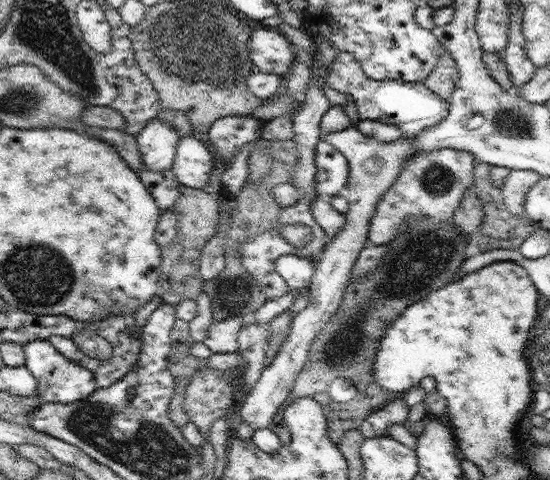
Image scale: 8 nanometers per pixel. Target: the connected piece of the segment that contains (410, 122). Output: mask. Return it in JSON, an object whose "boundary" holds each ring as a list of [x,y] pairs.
{"boundary":[[[338,52],[325,78],[327,85],[350,95],[354,99],[359,119],[378,120],[398,126],[408,138],[414,138],[422,130],[436,126],[450,111],[450,103],[430,91],[424,82],[405,82],[402,80],[375,80],[366,76],[354,54]]]}

